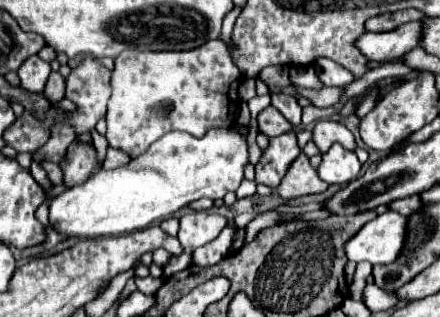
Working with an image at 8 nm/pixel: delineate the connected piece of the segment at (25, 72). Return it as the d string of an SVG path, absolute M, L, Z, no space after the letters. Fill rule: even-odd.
M31 55L23 61L23 65L17 69L17 75L21 79L21 87L31 91L31 93L41 93L45 83L47 83L47 77L51 73L51 67L47 61L39 59L37 55Z

